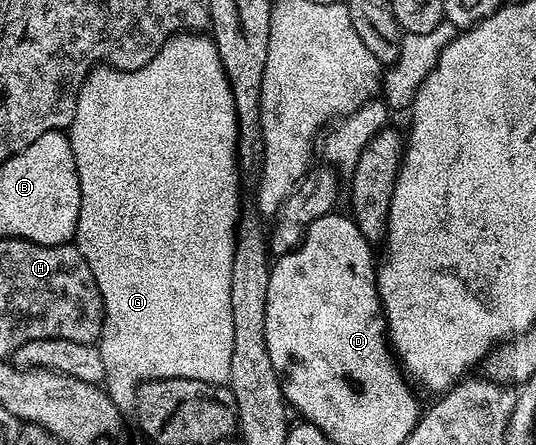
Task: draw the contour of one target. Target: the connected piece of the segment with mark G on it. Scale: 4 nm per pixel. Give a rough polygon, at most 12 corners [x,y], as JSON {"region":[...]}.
{"region":[[218,43],[92,68],[73,243],[105,391],[227,384],[240,165]]}

